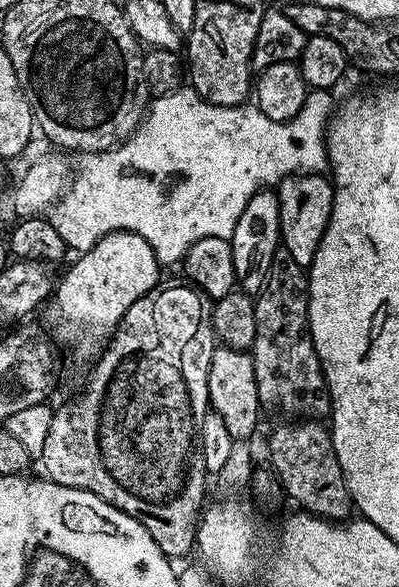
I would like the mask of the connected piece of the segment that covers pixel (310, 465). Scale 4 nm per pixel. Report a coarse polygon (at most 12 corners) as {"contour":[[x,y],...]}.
{"contour":[[288,420],[268,458],[299,509],[344,520],[352,497],[320,420]]}

